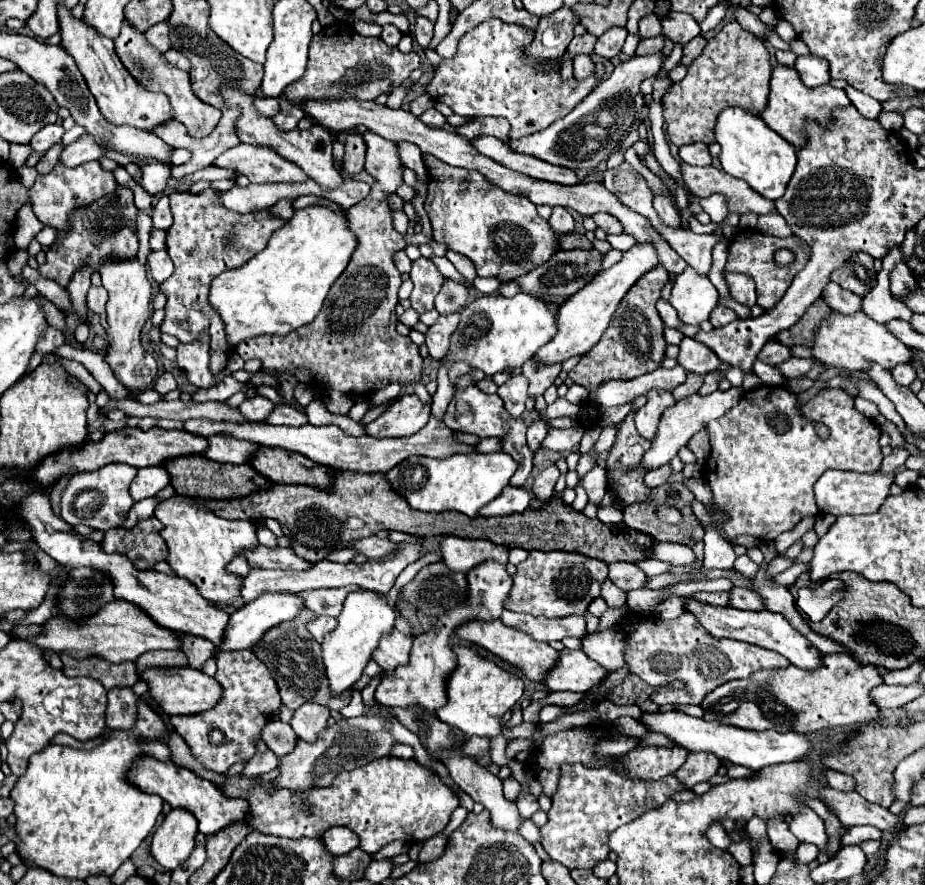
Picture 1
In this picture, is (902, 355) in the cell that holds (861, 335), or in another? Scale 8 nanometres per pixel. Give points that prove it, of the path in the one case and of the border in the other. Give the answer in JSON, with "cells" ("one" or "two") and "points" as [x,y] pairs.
{"cells":"one","points":[[880,352]]}

